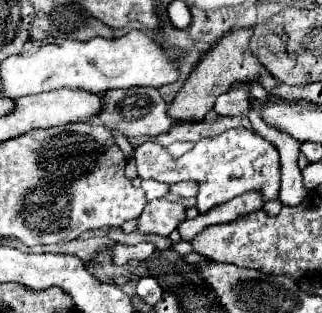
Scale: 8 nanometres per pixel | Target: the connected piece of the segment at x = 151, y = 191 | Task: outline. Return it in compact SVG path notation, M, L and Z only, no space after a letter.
M143 180L143 182L141 182L141 188L145 190L147 200L163 198L163 196L169 192L169 190L167 190L167 184L163 184L163 182L153 182L153 180Z

